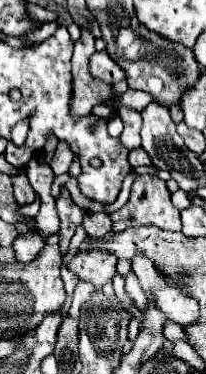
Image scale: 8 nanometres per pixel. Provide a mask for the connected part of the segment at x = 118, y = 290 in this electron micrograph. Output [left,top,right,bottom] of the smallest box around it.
[112,273,143,322]

